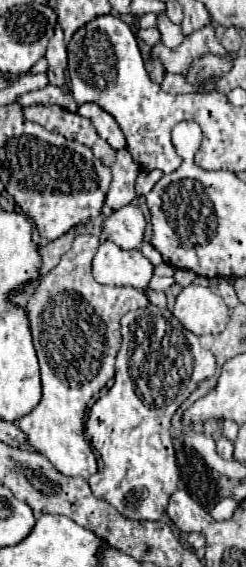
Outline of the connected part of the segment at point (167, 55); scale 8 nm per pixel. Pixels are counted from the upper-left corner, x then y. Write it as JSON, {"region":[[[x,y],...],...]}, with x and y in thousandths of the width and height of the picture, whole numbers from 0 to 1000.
{"region":[[[829,48],[813,55],[789,55],[772,65],[756,65],[740,72],[732,83],[715,83],[699,90],[683,83],[667,83],[659,76],[642,76],[634,83],[618,83],[618,93],[659,108],[667,122],[683,129],[724,129],[724,132],[748,132],[748,136],[764,129],[764,118],[837,93],[935,101],[927,90],[878,69],[870,48]]]}

